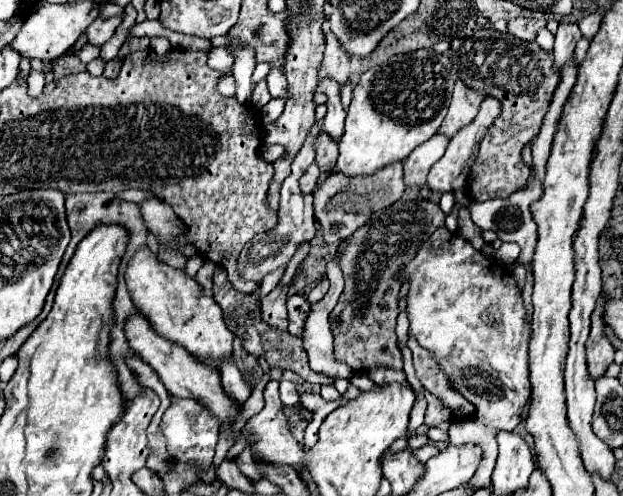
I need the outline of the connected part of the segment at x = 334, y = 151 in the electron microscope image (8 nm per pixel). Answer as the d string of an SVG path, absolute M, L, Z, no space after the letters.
M322 133L316 141L316 165L320 167L320 177L318 177L318 185L336 169L336 159L338 159L338 145L334 141L330 141L330 137L326 137L326 133Z

